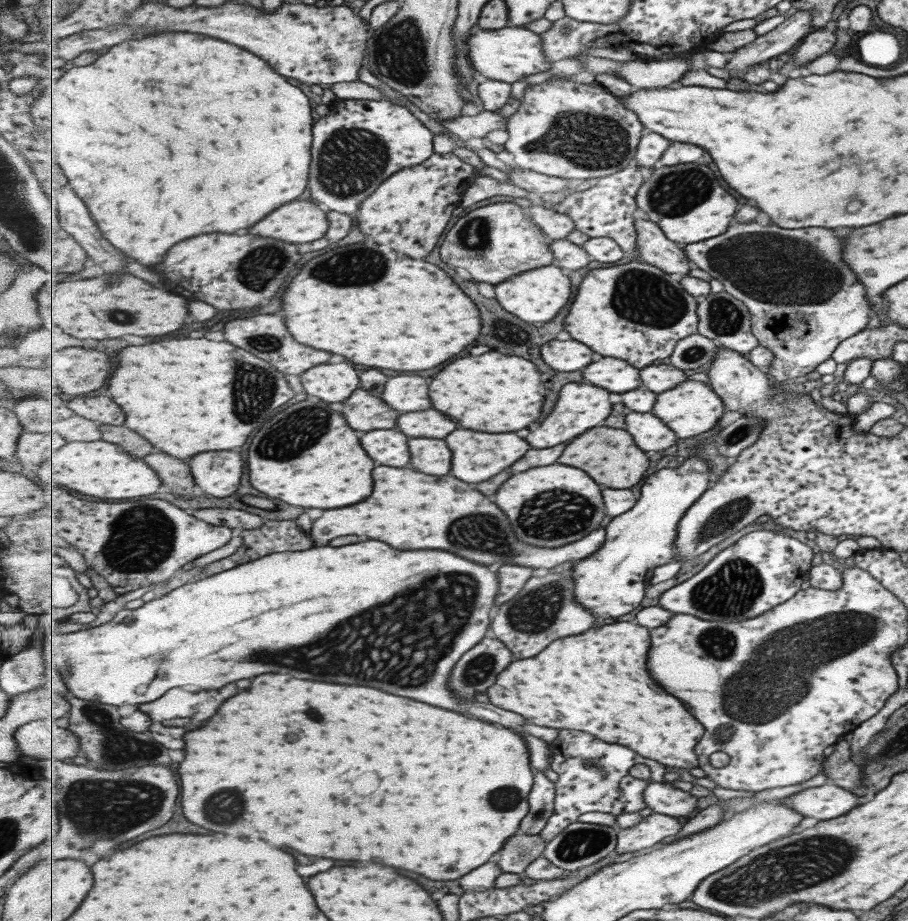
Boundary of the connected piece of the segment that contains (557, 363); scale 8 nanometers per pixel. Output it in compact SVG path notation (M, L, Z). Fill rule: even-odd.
M553 340L543 346L543 358L551 368L559 372L583 371L595 362L595 350L577 340Z

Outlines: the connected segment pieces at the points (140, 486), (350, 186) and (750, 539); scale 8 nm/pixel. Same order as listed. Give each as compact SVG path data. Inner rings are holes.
M69 442L61 454L49 452L44 456L37 468L37 478L47 484L63 484L67 488L73 488L77 492L83 492L87 496L97 498L109 498L109 500L125 500L125 498L139 498L139 496L151 496L161 490L164 484L157 476L157 472L145 464L145 460L133 458L127 450L123 450L117 444L109 442Z
M336 100L329 106L329 114L315 125L313 166L309 178L311 197L326 211L356 216L361 205L389 177L423 164L433 153L433 132L409 108L388 100ZM343 130L361 132L347 134Z
M764 528L751 531L735 544L719 552L705 568L687 581L666 590L659 598L659 605L674 615L693 615L709 621L734 623L755 618L788 602L800 592L805 580L809 580L811 550L801 540Z

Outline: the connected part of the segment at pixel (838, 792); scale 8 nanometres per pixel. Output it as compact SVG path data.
M829 782L781 799L785 805L817 821L837 818L849 812L851 808L859 806L859 800L861 800L859 792L844 789Z

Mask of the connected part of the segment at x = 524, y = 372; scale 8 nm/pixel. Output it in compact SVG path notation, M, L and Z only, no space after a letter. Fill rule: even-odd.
M487 352L483 356L467 356L449 364L431 382L433 406L457 424L481 432L519 432L537 422L543 414L547 388L539 368L525 358Z

